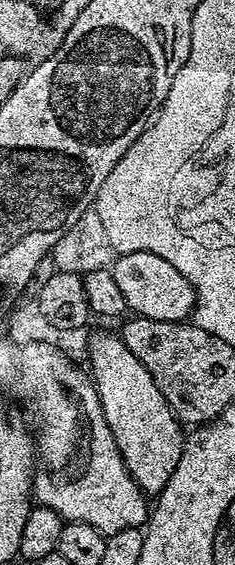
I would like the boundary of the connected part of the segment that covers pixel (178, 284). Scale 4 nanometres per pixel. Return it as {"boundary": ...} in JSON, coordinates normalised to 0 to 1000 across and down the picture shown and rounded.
{"boundary":[[[553,442],[519,448],[498,465],[472,471],[489,488],[489,503],[506,503],[506,517],[523,517],[523,531],[536,543],[579,561],[638,563],[643,566],[694,566],[698,570],[779,570],[817,558],[826,542],[838,540],[838,519],[821,515],[821,504],[774,488],[745,474],[745,467],[711,467],[694,453],[660,453],[660,446],[621,442]]]}

